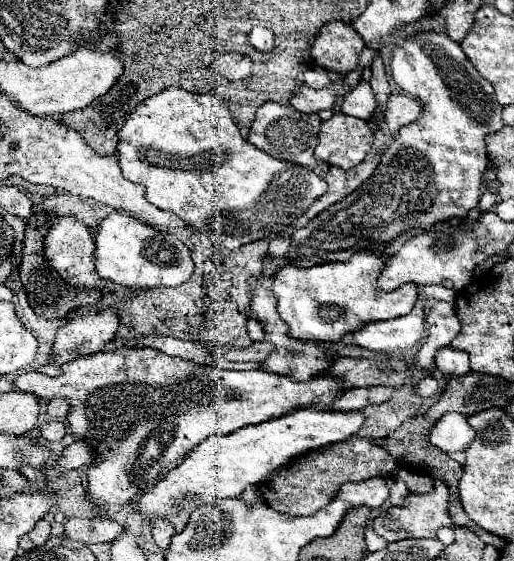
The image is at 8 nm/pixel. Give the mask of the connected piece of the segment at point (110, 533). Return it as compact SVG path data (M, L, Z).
M69 518L65 522L65 536L79 540L83 544L95 544L95 542L113 542L117 540L123 528L120 524L109 518L91 518L91 520L73 520Z

